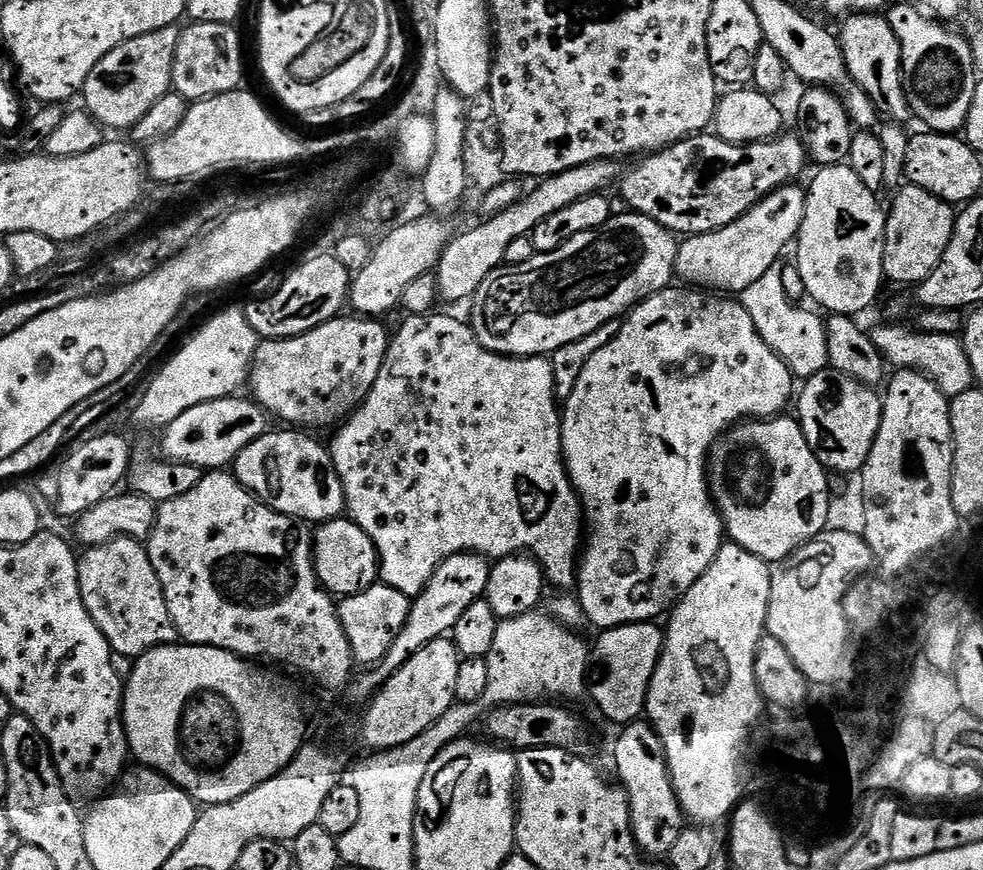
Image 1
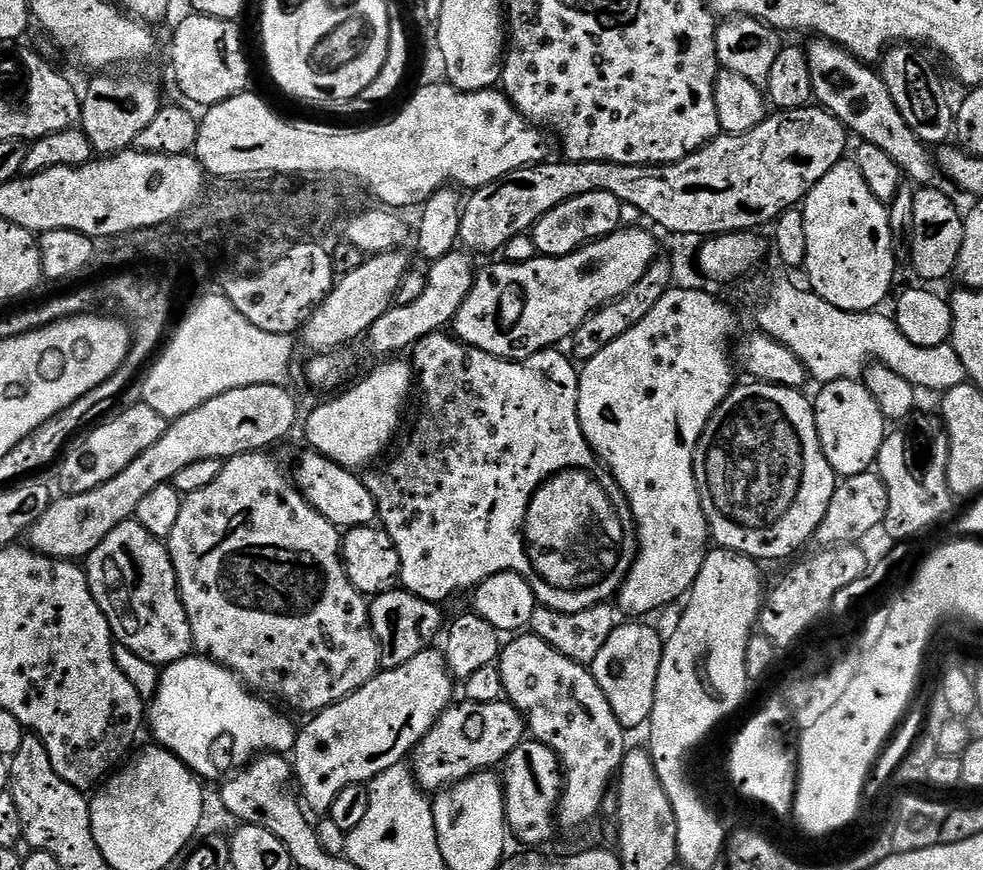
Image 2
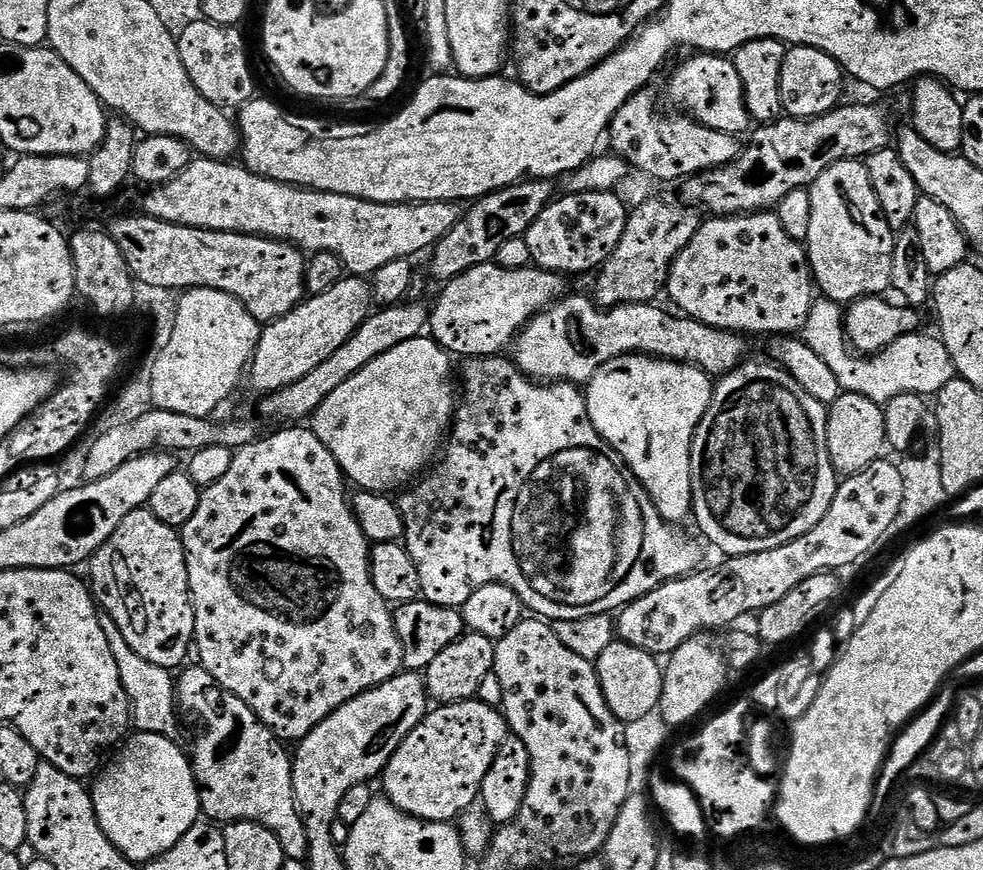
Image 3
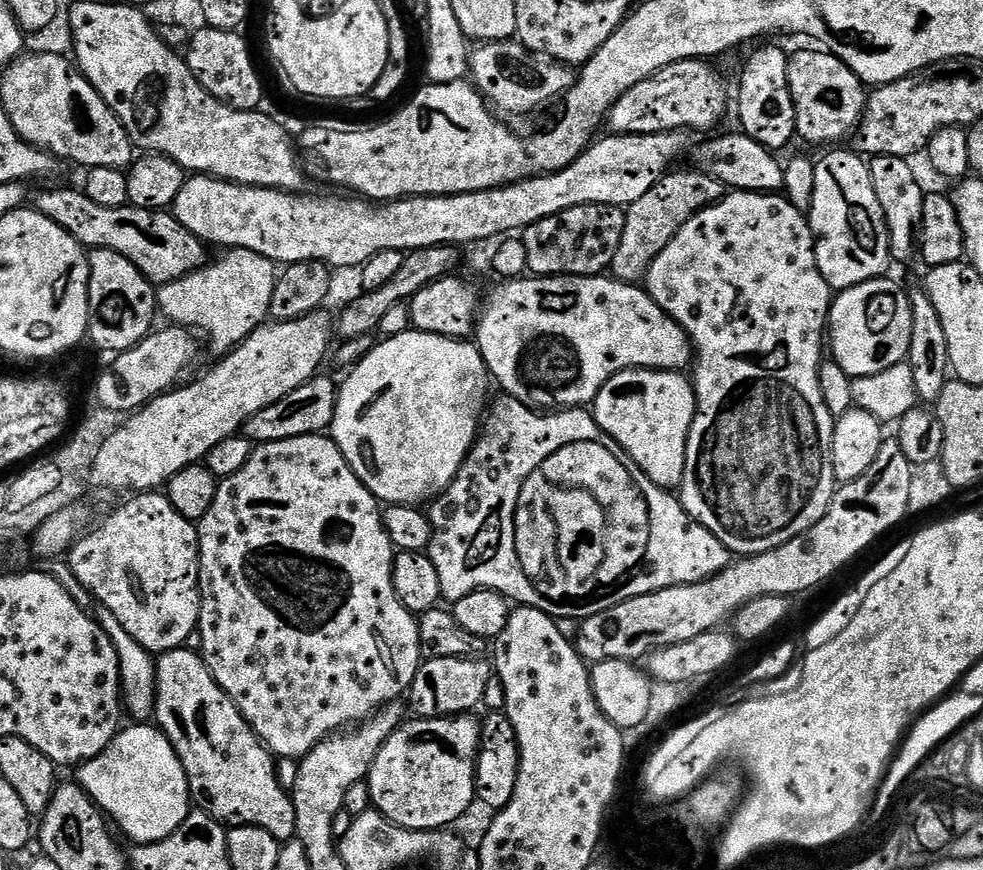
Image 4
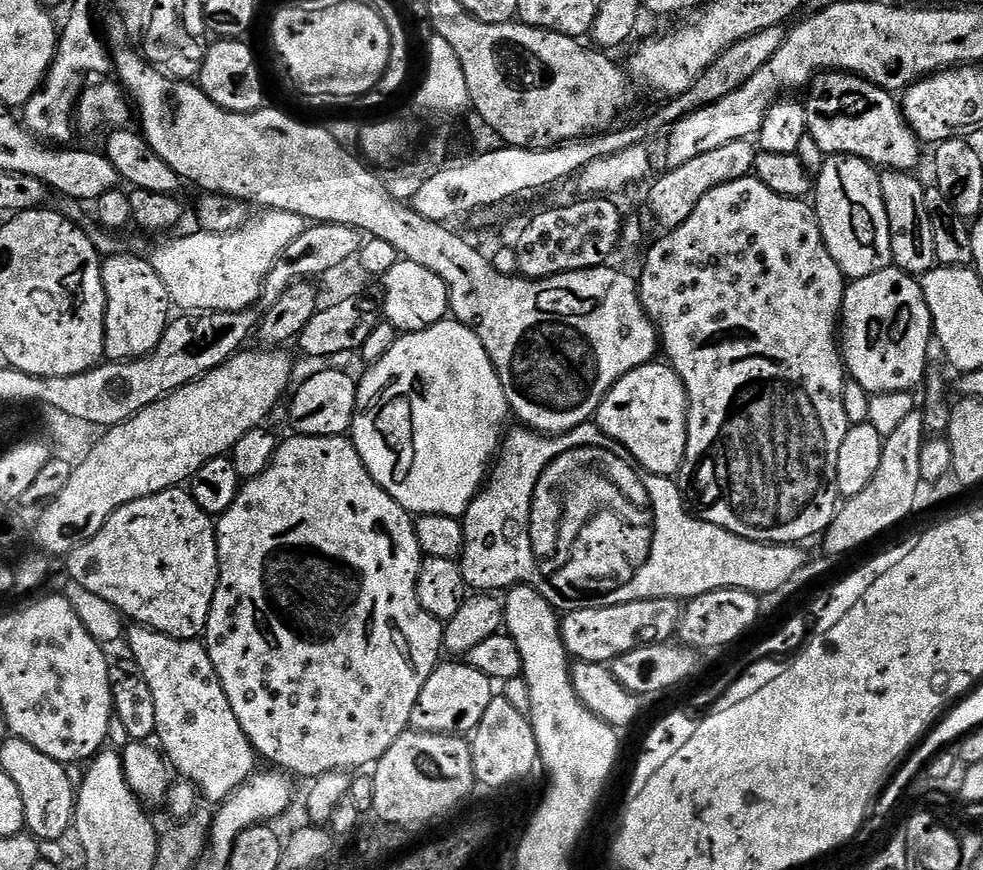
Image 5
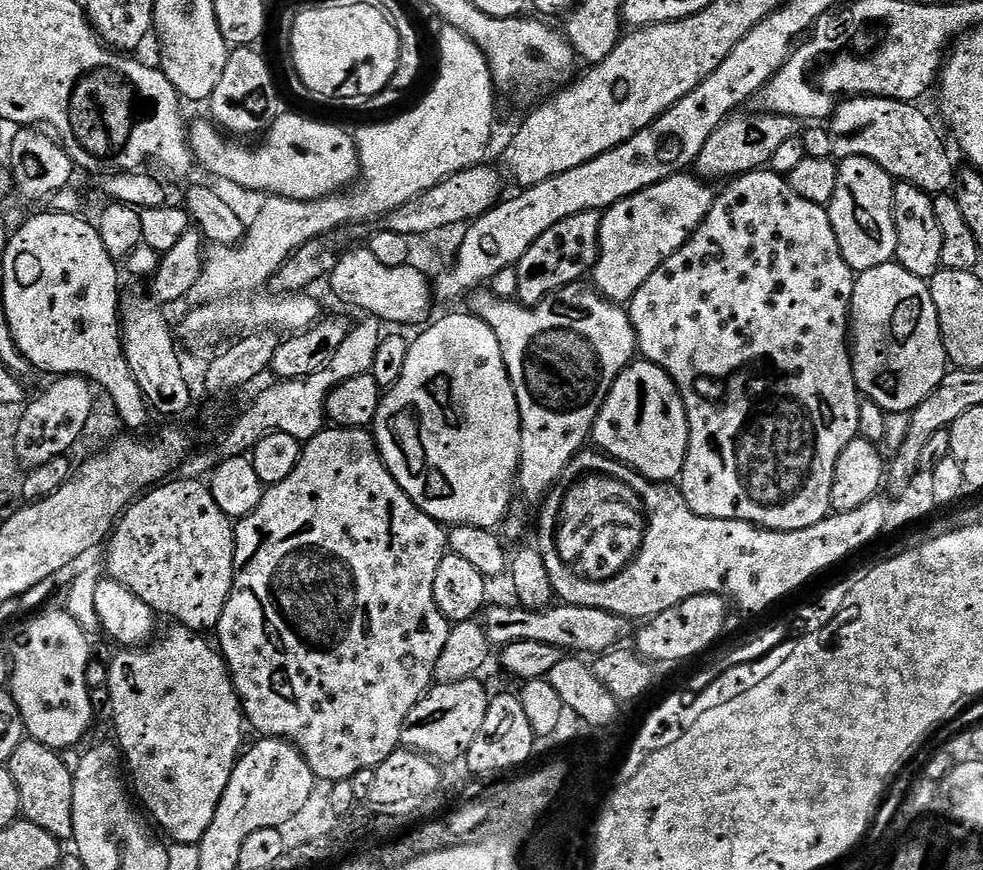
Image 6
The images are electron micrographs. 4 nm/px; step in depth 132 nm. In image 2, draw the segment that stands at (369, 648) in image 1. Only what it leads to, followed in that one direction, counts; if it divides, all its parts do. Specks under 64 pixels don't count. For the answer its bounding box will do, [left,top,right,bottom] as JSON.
[368,586,446,669]

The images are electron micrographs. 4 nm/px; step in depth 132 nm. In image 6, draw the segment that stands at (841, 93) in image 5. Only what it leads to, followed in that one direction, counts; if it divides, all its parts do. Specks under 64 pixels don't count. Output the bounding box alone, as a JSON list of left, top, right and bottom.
[830,96,954,194]

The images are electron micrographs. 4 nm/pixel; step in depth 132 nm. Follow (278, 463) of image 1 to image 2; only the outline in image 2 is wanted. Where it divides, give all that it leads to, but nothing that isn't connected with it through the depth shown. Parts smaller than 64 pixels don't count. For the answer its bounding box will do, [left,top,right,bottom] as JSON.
[295,450,377,530]

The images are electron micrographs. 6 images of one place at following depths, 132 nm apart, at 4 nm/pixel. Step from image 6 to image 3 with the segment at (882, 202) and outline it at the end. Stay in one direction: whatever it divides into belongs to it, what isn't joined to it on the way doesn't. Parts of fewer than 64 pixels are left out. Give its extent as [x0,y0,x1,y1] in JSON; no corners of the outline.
[806,160,894,306]

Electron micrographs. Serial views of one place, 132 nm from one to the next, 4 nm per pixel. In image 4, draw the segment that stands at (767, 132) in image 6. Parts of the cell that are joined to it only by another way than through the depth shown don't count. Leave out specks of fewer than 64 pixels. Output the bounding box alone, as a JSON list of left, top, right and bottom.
[611,171,726,284]

